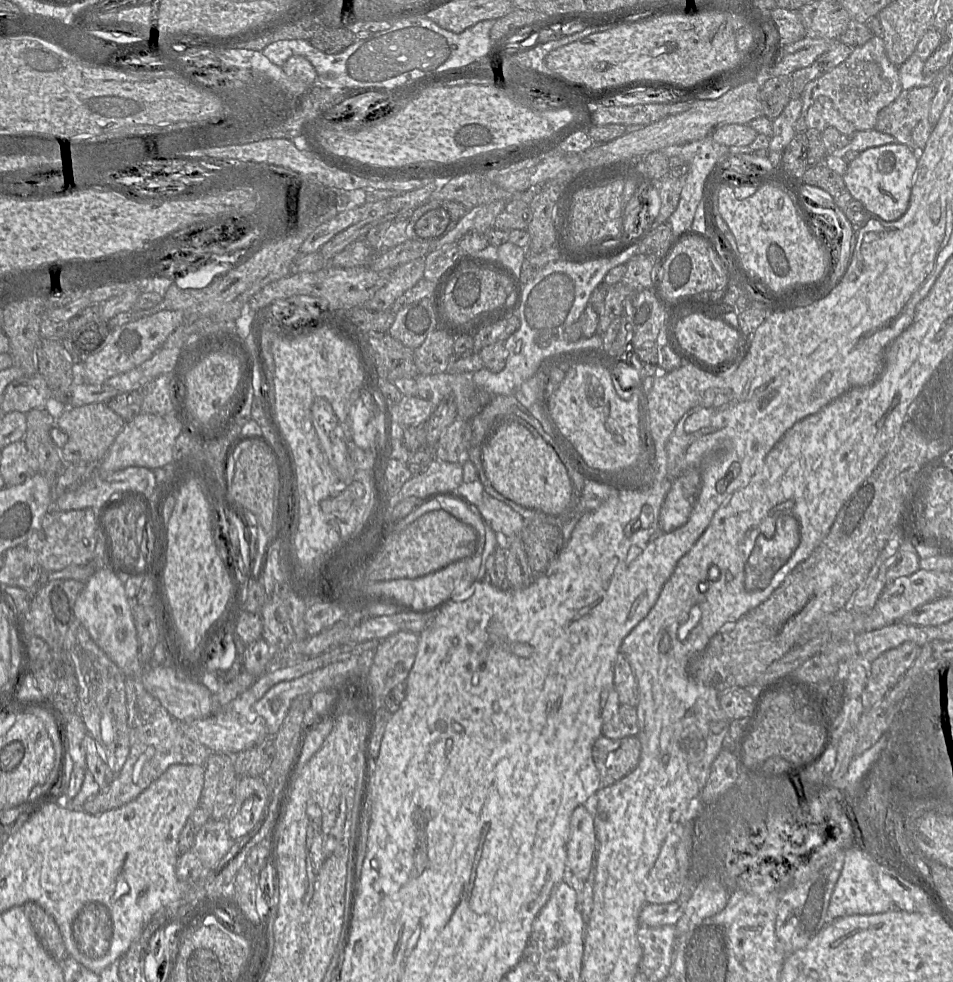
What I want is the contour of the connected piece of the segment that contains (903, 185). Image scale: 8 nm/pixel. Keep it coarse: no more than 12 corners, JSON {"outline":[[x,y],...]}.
{"outline":[[896,142],[860,152],[842,177],[869,214],[908,208],[915,152]]}

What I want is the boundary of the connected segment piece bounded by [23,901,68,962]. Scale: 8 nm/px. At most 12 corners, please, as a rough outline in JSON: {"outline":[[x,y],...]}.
{"outline":[[36,902],[23,906],[41,945],[58,962],[68,958],[53,916]]}

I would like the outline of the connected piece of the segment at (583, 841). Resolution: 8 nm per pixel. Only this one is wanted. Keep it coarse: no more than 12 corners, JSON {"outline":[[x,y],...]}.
{"outline":[[594,814],[571,816],[566,867],[584,881],[594,868]]}

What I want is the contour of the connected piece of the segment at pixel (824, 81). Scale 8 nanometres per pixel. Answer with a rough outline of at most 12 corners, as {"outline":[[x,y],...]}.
{"outline":[[883,38],[806,85],[795,134],[828,97],[857,131],[902,90]]}

